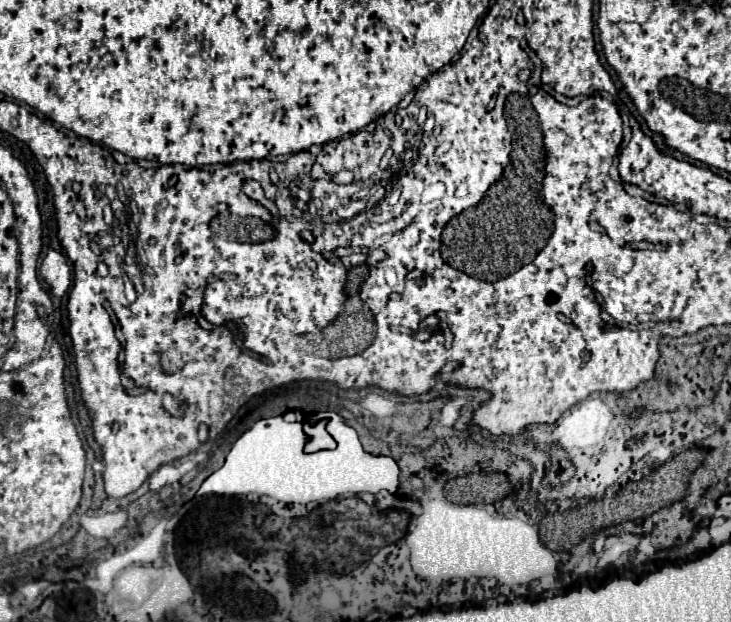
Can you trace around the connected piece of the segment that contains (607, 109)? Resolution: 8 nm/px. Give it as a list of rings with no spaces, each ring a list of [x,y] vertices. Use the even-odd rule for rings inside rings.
[[[540,89],[536,94],[530,96],[530,102],[534,110],[540,116],[540,128],[544,132],[546,140],[546,160],[564,160],[566,164],[576,162],[576,154],[580,154],[578,162],[586,166],[592,166],[594,154],[598,154],[598,160],[606,160],[608,156],[614,160],[618,154],[620,142],[623,139],[623,122],[616,110],[616,106],[608,100],[604,100],[599,94],[585,98],[578,106],[566,106],[560,104],[554,96],[550,96],[545,90]],[[544,122],[544,124],[542,124]]]

